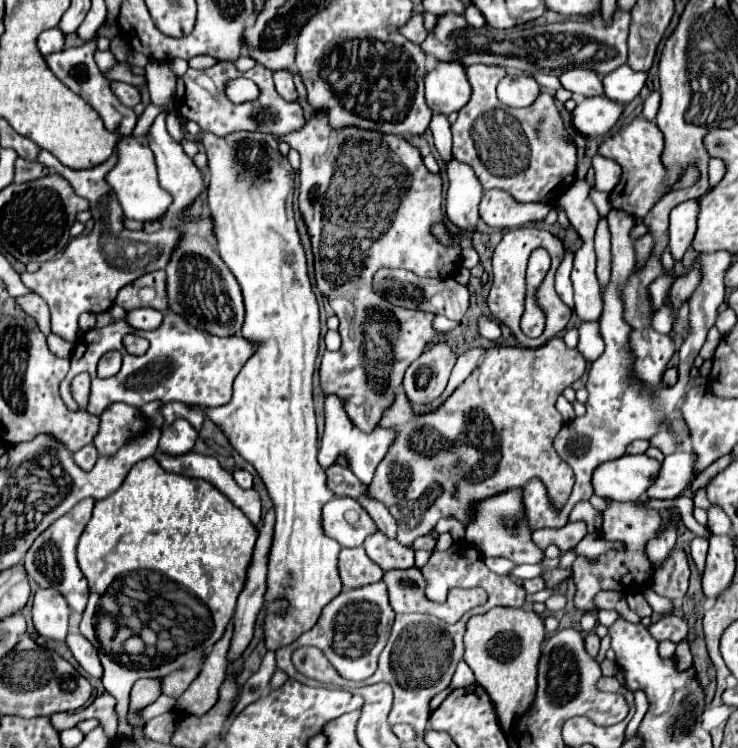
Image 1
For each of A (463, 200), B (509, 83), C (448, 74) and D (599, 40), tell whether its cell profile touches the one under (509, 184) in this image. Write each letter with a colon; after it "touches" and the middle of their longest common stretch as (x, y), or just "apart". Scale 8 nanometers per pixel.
A: touches (472, 171)
B: touches (512, 106)
C: touches (470, 90)
D: touches (485, 64)

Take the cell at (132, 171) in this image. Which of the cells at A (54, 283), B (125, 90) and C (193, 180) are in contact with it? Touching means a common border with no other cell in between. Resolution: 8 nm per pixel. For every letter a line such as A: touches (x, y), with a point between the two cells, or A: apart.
A: touches (111, 186)
B: apart
C: touches (159, 183)

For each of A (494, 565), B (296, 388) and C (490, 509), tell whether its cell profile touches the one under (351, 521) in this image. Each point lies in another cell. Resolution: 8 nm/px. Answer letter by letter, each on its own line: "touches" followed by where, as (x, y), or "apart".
A: apart
B: touches (322, 524)
C: apart

